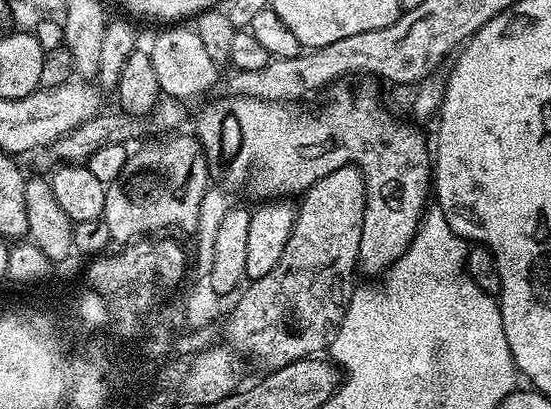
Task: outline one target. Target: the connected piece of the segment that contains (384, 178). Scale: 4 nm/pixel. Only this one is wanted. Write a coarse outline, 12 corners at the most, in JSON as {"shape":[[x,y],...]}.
{"shape":[[338,85],[318,110],[224,96],[197,114],[210,167],[256,200],[335,168],[365,178],[360,273],[407,252],[431,146]]}

